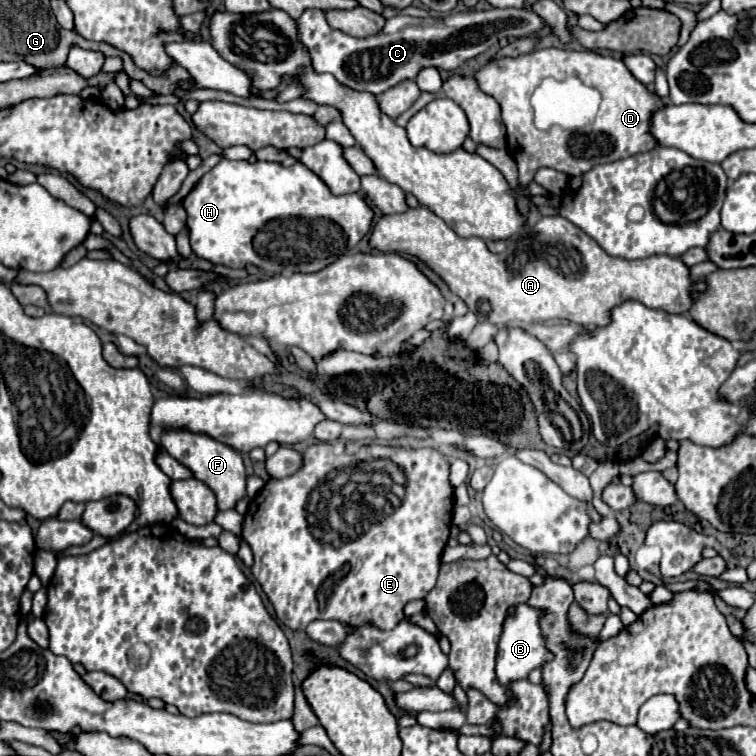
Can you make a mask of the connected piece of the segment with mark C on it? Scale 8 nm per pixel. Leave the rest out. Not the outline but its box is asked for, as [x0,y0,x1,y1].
[294,8,550,96]

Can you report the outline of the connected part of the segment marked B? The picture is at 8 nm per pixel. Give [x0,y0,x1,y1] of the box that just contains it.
[498,604,552,686]

